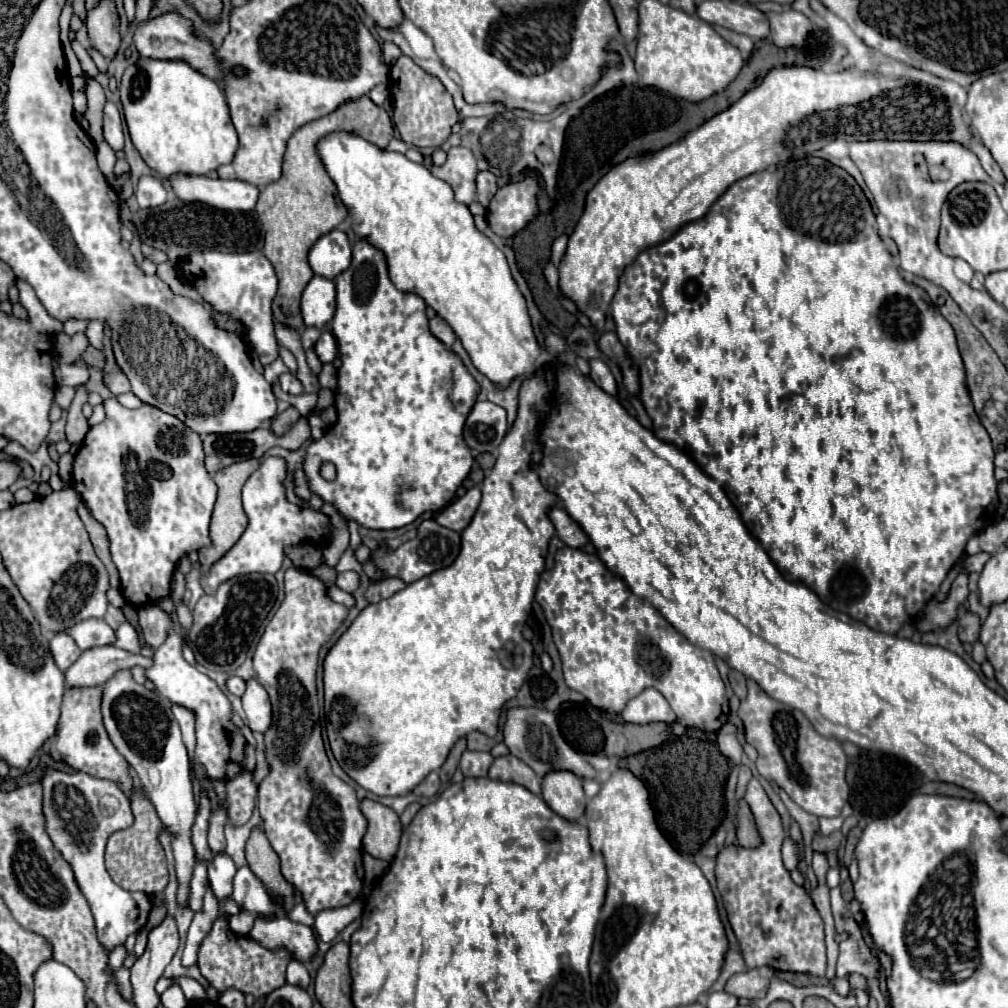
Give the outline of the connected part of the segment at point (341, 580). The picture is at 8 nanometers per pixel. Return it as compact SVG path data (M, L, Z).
M346 571L346 573L340 573L338 579L336 579L336 585L348 593L354 593L360 585L360 575L356 571Z

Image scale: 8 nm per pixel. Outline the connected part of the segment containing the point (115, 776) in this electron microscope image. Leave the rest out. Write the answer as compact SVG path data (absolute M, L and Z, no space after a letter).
M82 687L82 689L68 689L64 693L62 715L58 721L58 731L44 743L44 751L54 761L64 761L72 769L88 773L98 779L108 779L120 783L122 791L132 789L132 779L128 775L126 759L116 751L110 743L106 729L102 727L102 713L100 713L100 687Z

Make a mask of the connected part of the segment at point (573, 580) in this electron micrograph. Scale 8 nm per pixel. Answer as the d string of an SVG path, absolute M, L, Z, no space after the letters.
M572 547L560 549L556 553L554 569L540 575L536 601L542 605L546 621L552 627L554 643L564 665L566 685L582 693L596 709L618 715L622 713L630 697L636 697L646 687L656 687L668 699L680 725L698 727L704 731L718 731L726 723L728 699L714 663L714 655L682 637L652 605L634 595L618 575L608 571L596 555Z

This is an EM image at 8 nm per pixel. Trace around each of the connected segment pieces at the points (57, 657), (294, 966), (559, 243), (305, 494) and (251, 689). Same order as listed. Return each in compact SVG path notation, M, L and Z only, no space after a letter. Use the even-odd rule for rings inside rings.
M56 633L50 639L50 653L54 657L54 663L60 667L60 671L66 671L80 657L82 651L78 651L78 645L74 643L74 639L70 639L70 635Z
M292 959L292 961L288 963L286 981L288 981L290 985L298 985L298 987L306 989L306 987L308 987L308 983L310 983L310 975L308 975L308 970L304 965L302 965L302 963L300 963L300 961Z
M560 235L560 237L554 241L554 245L552 245L552 261L554 261L554 265L560 263L564 251L566 251L566 243L568 243L568 237L566 237L566 235Z
M300 469L294 473L294 493L296 493L296 497L300 497L302 501L308 501L308 499L310 499L310 489L308 489L306 477L304 477L304 473L302 473Z
M256 679L248 681L248 689L242 695L242 705L246 711L248 727L252 731L266 733L268 727L272 725L272 705L266 689Z

